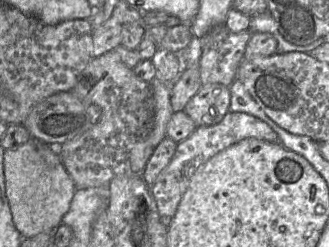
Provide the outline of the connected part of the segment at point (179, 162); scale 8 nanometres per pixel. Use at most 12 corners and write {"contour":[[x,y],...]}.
{"contour":[[227,112],[197,127],[150,186],[169,227],[196,170],[245,138],[278,143],[260,119]]}

